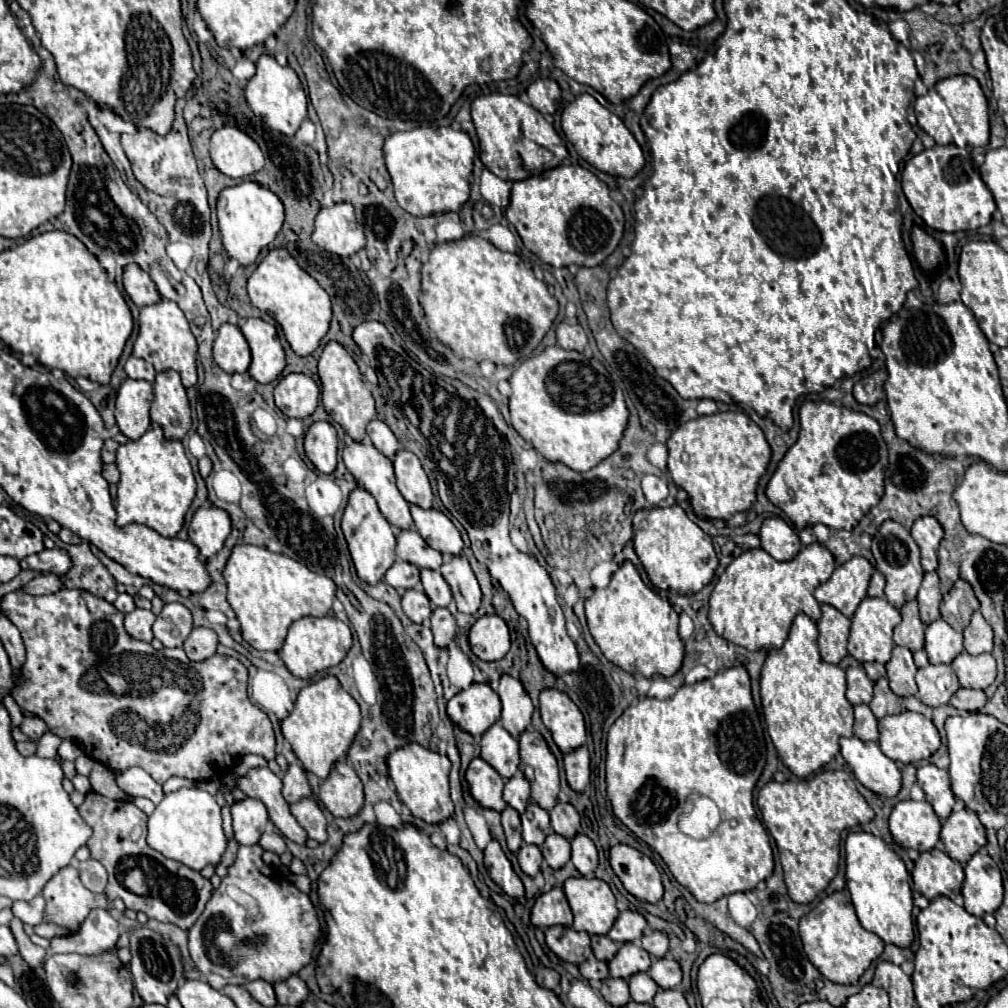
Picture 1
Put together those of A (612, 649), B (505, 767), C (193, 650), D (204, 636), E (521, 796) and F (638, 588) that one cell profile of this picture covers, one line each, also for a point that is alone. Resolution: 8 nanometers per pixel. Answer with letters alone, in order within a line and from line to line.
A F
B
C D
E

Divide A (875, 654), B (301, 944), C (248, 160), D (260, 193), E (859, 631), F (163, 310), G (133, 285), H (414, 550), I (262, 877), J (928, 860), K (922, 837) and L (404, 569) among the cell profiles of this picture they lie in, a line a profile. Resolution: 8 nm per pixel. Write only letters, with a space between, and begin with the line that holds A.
A E
B I
C
D
F
G
H
J
K
L

